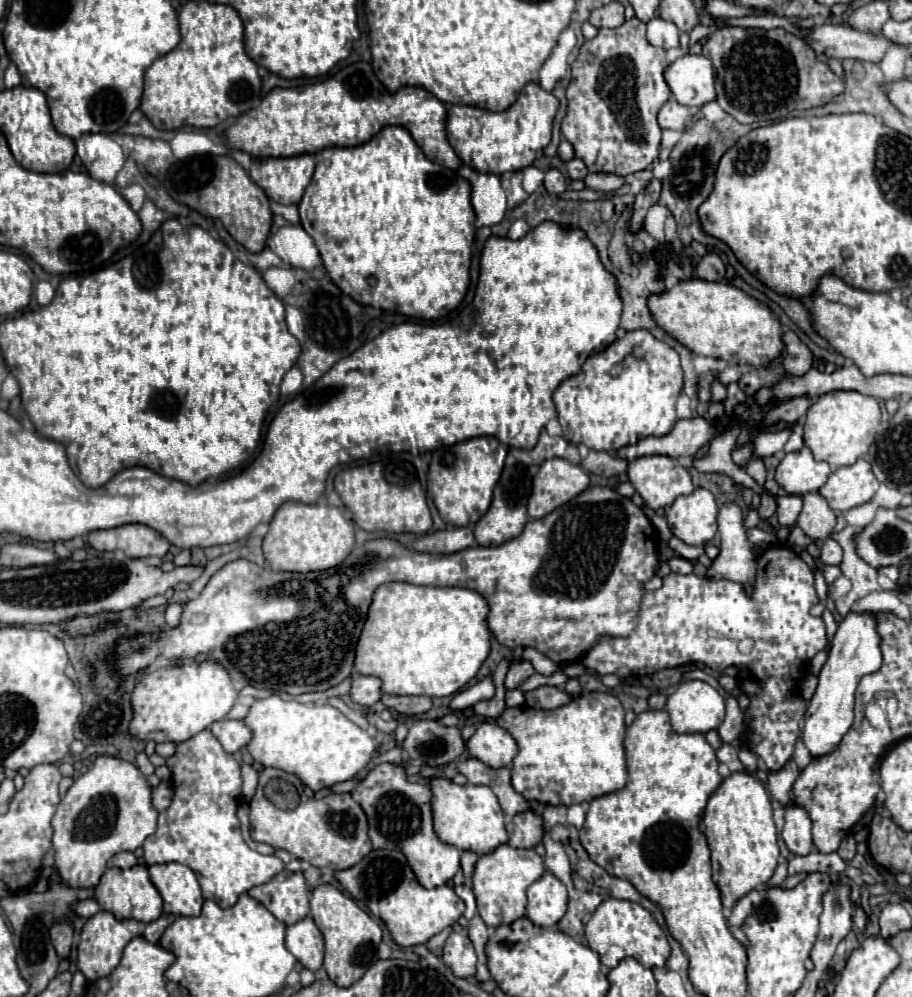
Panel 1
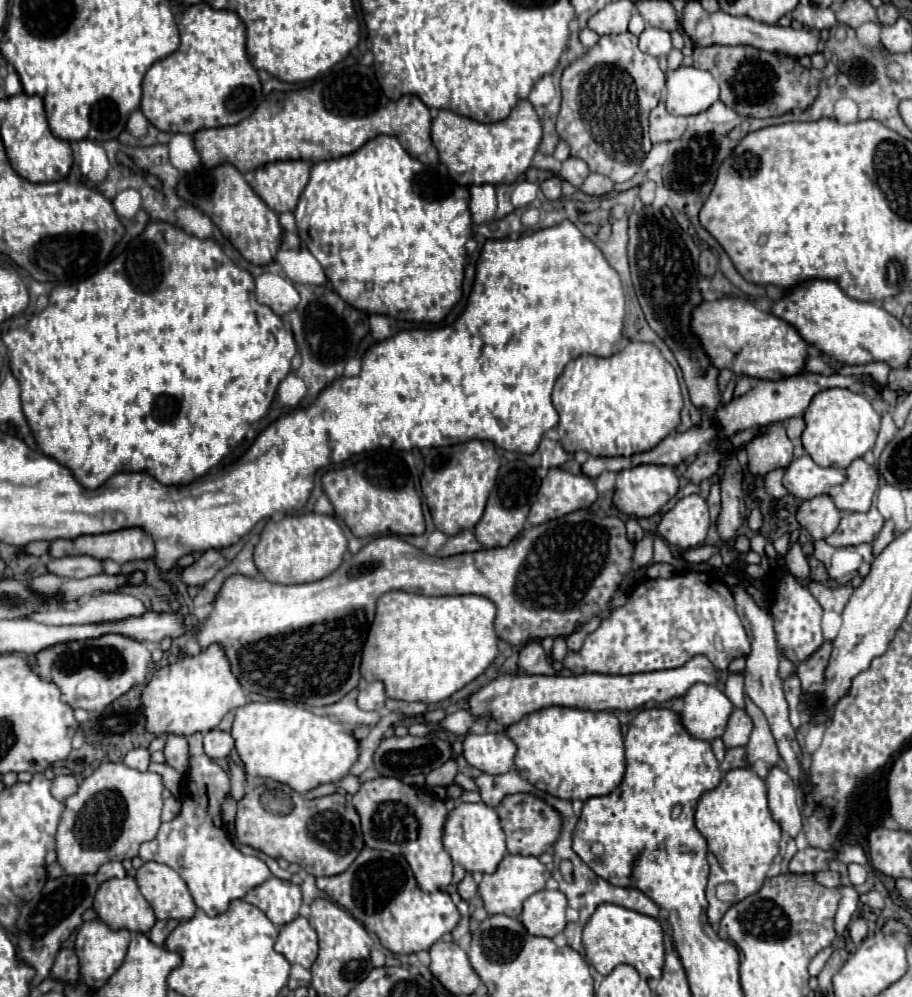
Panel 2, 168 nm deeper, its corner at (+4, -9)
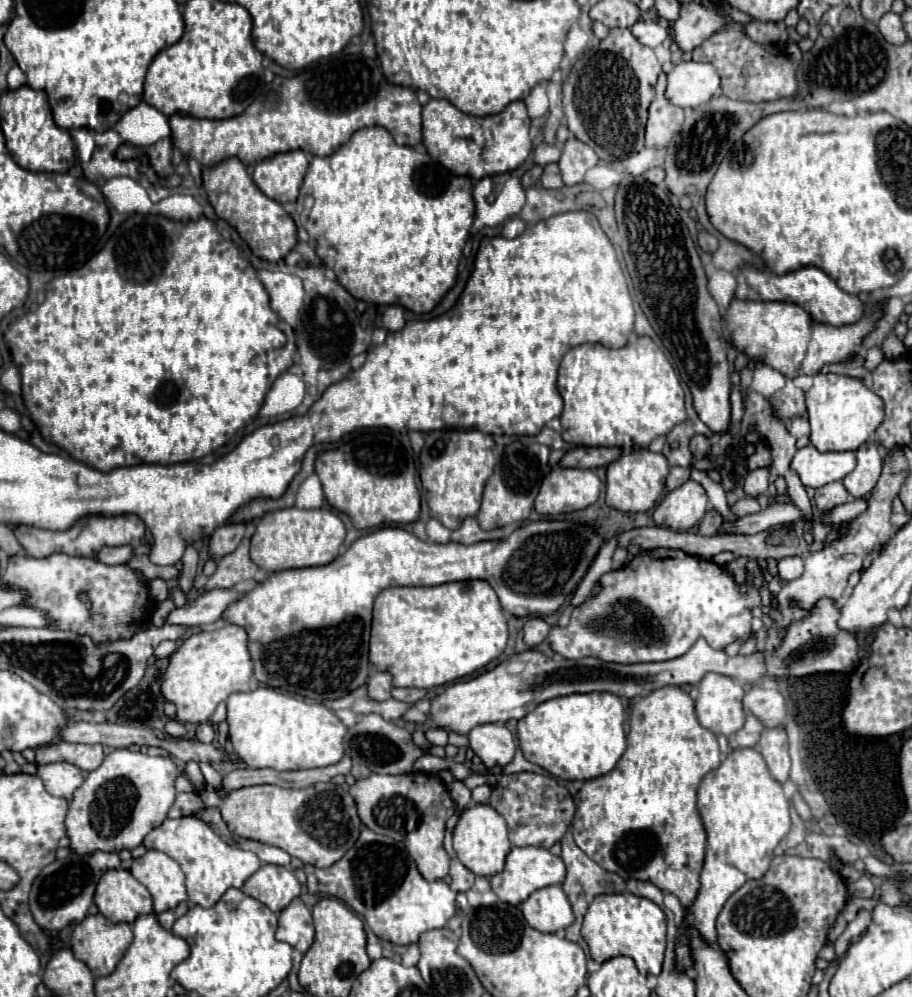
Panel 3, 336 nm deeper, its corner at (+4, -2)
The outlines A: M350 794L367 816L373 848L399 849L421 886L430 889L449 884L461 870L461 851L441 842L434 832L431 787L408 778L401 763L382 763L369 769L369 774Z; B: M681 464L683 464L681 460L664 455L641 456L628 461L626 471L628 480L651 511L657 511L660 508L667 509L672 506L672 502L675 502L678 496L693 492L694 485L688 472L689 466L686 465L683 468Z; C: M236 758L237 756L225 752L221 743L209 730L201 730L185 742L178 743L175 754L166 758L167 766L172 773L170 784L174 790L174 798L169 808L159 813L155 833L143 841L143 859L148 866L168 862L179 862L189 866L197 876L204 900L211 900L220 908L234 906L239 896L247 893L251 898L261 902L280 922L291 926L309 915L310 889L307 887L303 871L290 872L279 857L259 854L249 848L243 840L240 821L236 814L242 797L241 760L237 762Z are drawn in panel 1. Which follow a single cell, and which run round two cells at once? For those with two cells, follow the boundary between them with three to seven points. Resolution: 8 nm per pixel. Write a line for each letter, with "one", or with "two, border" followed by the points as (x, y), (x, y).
A: one
B: one
C: two, border (285, 869), (282, 869), (267, 881), (253, 885), (245, 892)

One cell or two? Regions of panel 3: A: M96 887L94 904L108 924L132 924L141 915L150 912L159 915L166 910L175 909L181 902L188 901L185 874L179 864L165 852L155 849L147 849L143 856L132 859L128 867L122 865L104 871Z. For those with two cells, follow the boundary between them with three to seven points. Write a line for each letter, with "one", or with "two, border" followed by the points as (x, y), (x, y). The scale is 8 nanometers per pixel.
A: two, border (128, 867), (128, 871), (150, 895), (154, 911)

